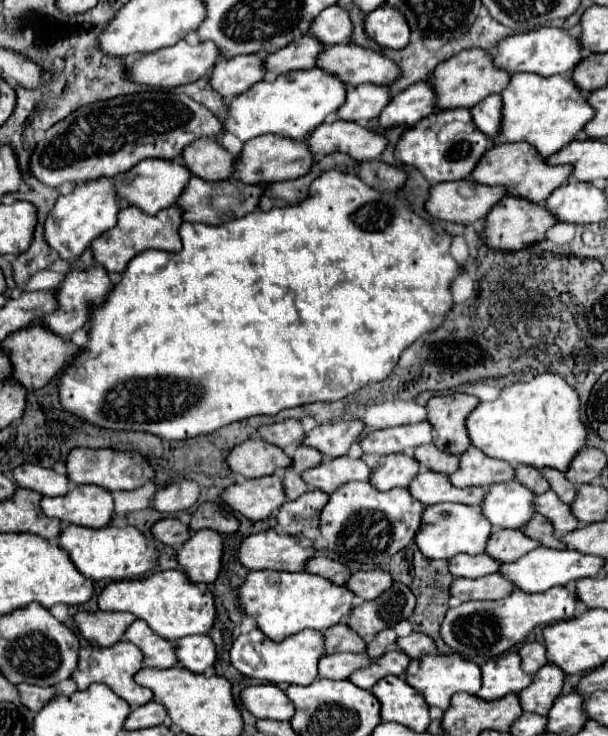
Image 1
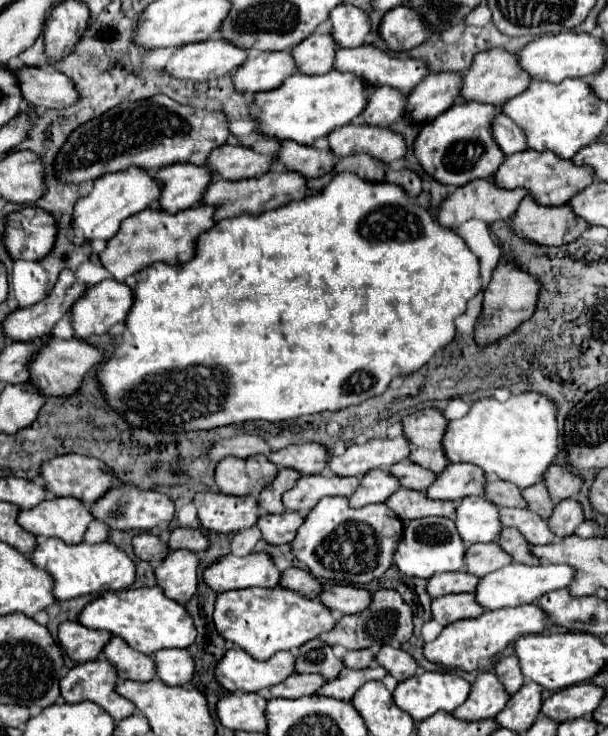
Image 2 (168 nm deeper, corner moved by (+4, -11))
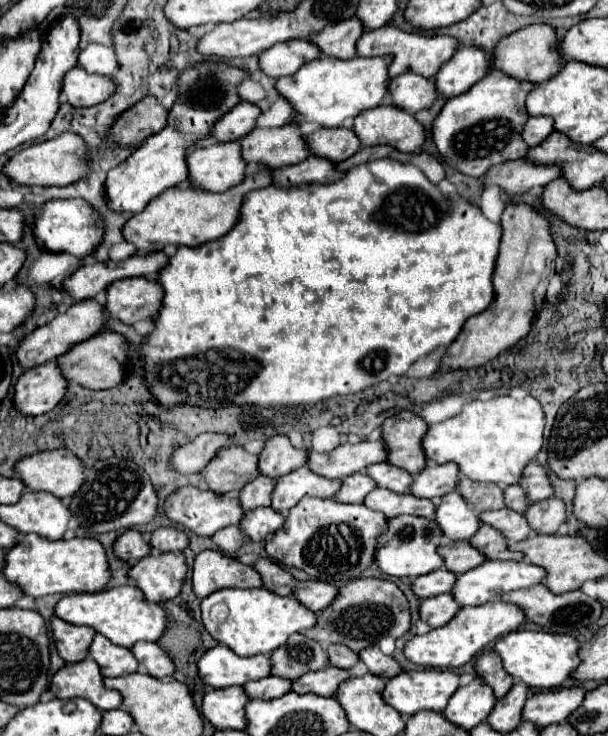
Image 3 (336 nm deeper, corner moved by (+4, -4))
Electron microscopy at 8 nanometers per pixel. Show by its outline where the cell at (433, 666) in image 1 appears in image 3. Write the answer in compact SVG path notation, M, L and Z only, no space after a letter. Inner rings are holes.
M424 669L424 671L414 671L414 673L400 673L398 677L390 679L384 689L384 701L392 705L396 711L400 711L404 717L414 715L418 711L442 711L446 709L450 697L454 691L460 687L460 677L450 671L436 671L436 669Z

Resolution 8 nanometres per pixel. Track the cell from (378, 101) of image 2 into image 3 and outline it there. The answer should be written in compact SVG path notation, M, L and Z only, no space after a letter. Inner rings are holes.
M402 73L390 79L388 97L394 107L404 109L406 113L416 113L428 109L436 101L438 93L434 93L432 79L418 77L416 73Z

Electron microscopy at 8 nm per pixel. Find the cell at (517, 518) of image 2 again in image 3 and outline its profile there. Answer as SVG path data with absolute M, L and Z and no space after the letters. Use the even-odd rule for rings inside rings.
M508 507L496 509L496 511L490 509L480 517L482 517L482 523L490 523L492 527L498 527L508 541L524 541L532 533L532 527L528 525L526 517Z

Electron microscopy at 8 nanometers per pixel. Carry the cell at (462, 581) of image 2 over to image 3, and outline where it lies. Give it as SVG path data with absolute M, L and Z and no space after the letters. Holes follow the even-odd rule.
M436 569L432 573L420 575L414 579L412 589L418 597L432 597L432 595L442 595L442 593L450 593L452 587L456 585L456 573L450 573L448 569Z

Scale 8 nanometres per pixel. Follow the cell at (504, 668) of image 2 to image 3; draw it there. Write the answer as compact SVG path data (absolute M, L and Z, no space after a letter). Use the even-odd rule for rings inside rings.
M484 651L482 655L476 657L476 673L494 689L496 697L506 695L514 685L514 677L506 673L502 659L498 657L496 651Z

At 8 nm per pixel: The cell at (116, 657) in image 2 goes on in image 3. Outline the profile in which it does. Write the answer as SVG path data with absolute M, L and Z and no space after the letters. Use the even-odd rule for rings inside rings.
M96 635L90 645L90 657L100 665L104 677L120 677L128 673L136 673L140 663L134 653L126 647L118 647L110 643L104 635Z

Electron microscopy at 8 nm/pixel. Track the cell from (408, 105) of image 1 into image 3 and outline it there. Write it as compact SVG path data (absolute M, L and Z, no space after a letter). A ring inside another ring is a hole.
M460 47L434 75L436 91L442 97L466 93L488 73L488 53L478 47Z

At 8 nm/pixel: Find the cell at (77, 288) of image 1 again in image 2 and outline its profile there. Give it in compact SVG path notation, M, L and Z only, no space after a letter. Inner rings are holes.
M102 280L72 306L72 328L78 338L92 334L106 334L114 324L126 320L132 308L132 288L116 282Z

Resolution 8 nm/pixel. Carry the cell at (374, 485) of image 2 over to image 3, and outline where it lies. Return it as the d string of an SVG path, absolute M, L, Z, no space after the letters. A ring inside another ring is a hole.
M354 473L342 481L342 489L334 495L334 499L346 503L364 503L372 489L376 489L376 481L372 477L366 473Z

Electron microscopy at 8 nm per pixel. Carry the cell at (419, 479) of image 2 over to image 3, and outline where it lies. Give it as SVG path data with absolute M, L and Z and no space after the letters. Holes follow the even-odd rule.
M388 461L370 465L368 473L370 473L370 477L374 477L374 481L378 481L378 487L386 487L396 493L406 493L410 489L410 485L414 483L414 475L406 473L404 469L400 469L396 465L390 465Z

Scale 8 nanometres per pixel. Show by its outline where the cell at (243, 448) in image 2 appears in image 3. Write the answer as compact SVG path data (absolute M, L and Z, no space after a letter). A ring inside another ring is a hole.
M202 433L188 445L174 451L172 467L184 475L198 473L230 439L232 437L224 433Z

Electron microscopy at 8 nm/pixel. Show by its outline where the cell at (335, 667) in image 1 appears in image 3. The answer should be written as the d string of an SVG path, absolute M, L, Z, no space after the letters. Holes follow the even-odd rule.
M264 677L258 681L250 681L244 685L248 697L252 699L272 699L272 697L282 697L288 691L292 691L292 681L284 679L284 677Z

